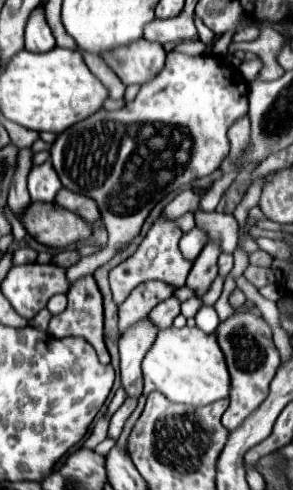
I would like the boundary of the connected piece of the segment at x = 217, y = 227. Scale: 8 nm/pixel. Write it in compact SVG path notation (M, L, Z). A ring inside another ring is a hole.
M198 213L196 225L208 233L208 241L216 241L222 249L222 253L234 253L236 243L238 243L238 223L234 215L226 213Z

